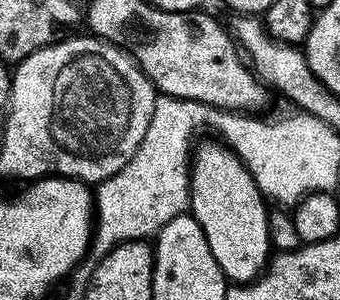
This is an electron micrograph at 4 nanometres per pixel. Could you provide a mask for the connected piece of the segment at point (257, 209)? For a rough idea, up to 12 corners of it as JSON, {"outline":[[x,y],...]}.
{"outline":[[193,147],[189,213],[227,280],[272,257],[268,202],[234,151]]}

